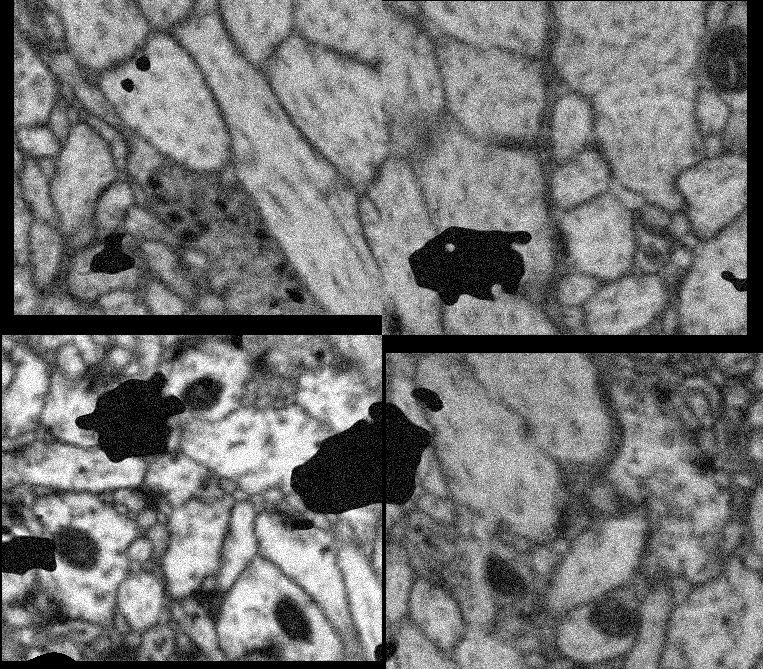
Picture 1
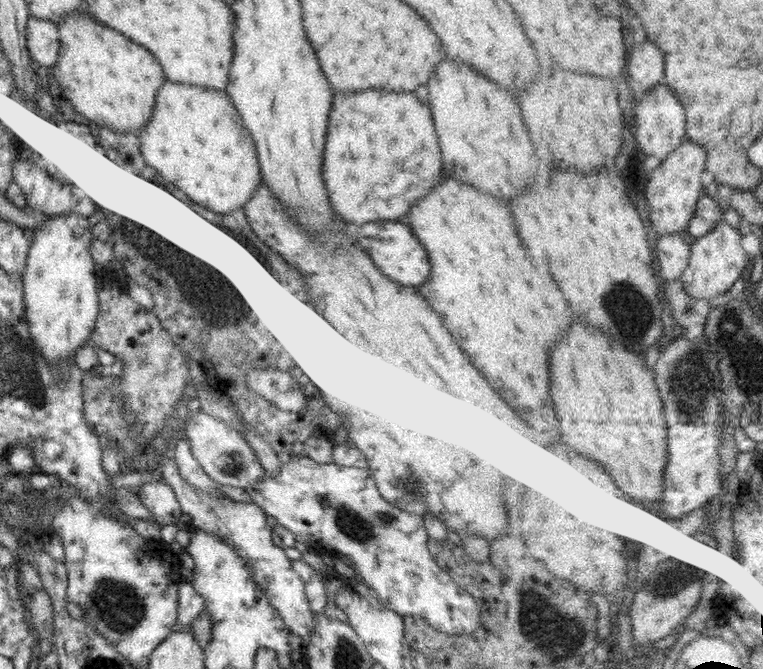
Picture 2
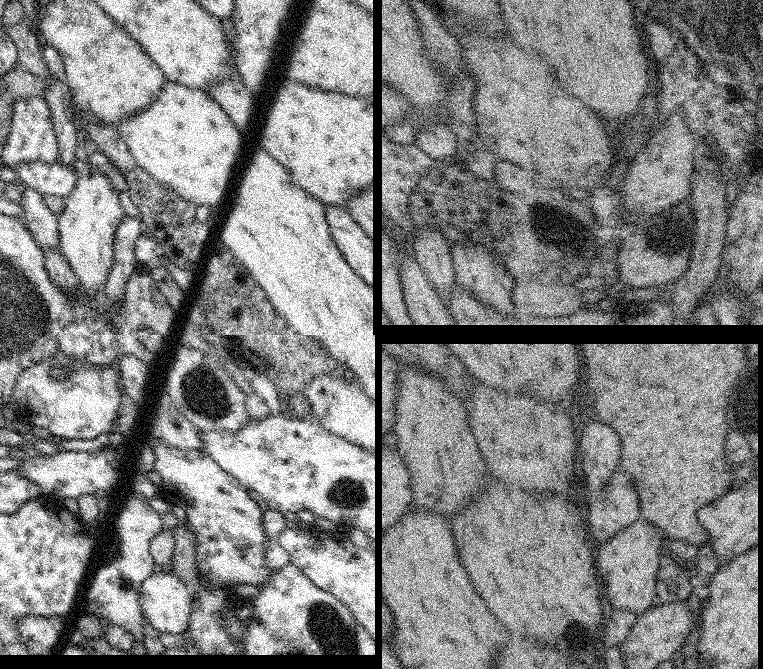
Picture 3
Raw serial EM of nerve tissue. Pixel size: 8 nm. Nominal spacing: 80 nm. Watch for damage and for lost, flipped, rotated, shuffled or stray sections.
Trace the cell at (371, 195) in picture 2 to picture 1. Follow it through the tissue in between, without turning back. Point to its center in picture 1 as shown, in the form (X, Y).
(348, 114)

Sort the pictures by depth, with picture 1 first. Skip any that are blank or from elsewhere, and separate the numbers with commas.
1, 3, 2

